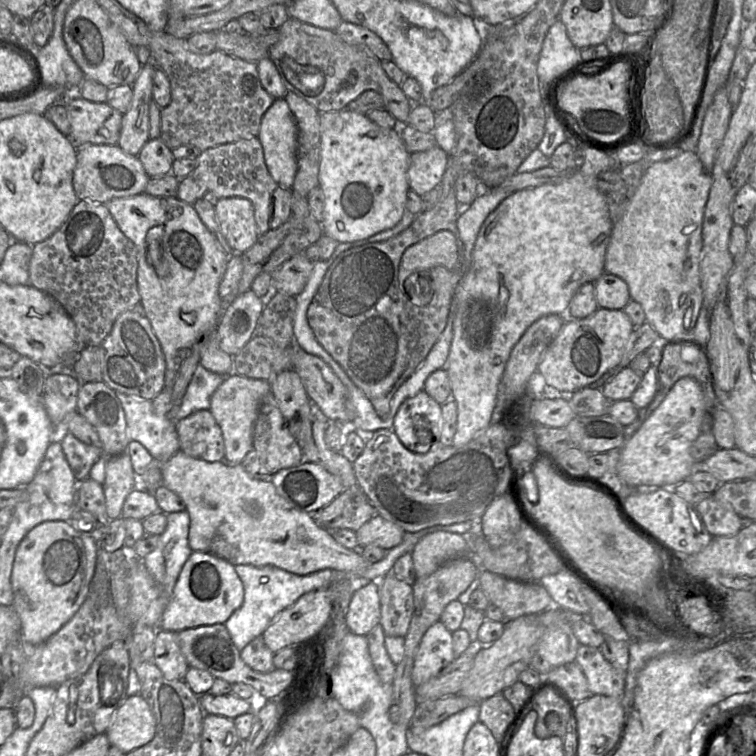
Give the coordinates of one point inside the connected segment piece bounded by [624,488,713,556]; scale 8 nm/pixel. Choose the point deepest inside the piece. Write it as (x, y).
(677, 522)

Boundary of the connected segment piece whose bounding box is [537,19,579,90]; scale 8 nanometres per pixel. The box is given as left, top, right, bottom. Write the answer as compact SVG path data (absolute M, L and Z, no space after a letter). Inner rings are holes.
M558 19L548 30L537 63L541 88L579 59L579 49L570 41L564 24Z

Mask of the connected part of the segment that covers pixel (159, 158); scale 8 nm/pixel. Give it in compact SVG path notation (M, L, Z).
M161 137L149 139L137 157L150 178L171 173L175 160L172 150L165 145Z

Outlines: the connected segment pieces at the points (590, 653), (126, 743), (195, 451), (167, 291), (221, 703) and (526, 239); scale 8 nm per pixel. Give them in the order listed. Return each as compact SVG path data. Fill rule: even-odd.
M580 645L575 662L582 669L592 695L623 696L626 672L607 661L599 648Z
M133 695L113 714L106 731L112 746L124 754L150 742L156 730L155 717L145 699Z
M199 410L176 422L180 450L207 462L222 461L225 446L222 431L209 410Z
M141 193L114 198L105 203L105 206L119 229L136 248L140 302L161 345L166 362L164 389L173 390L177 378L177 352L192 347L200 340L205 340L200 364L216 374L233 373L233 356L222 351L216 341L216 327L224 312L224 303L218 291L229 256L201 221L193 205L178 197L155 197ZM154 239L160 239L164 258L169 263L169 274L165 277L156 273L148 256L148 245Z
M205 693L199 696L200 705L205 714L224 716L230 719L252 711L254 699L241 699L233 693L215 696Z
M587 147L587 149L583 149L583 151L585 154L585 161L580 168L576 168L575 173L570 178L559 184L545 184L535 188L518 190L512 193L488 215L480 228L472 252L471 266L468 272L463 274L463 277L459 281L452 299L451 307L455 310L455 318L453 321L453 338L447 363L445 368L443 368L447 371L449 377L451 398L457 405L457 428L452 443L452 446L454 447L461 447L469 443L477 434L485 430L492 422L495 421L494 414L498 386L506 363L514 345L519 341L528 327L545 315L566 315L570 301L576 291L585 283L594 283L605 273L605 255L614 224L610 219L606 195L597 188L596 180L598 174L601 172L617 169L620 165L625 164L618 164L613 154L605 154L589 147Z

